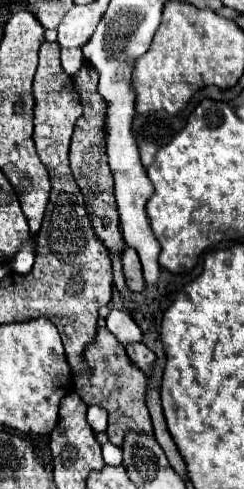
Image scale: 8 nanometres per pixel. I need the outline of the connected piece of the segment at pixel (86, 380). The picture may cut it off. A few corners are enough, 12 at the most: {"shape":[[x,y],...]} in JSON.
{"shape":[[107,327],[83,351],[75,379],[87,405],[109,413],[109,441],[153,433],[147,375]]}

